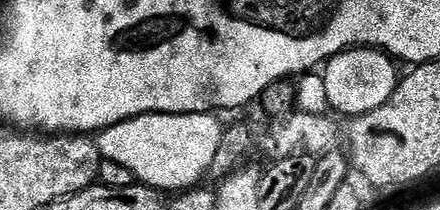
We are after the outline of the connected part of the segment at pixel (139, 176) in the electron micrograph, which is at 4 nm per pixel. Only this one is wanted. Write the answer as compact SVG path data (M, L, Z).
M216 114L207 115L140 115L138 119L128 119L96 136L95 142L101 150L102 159L110 159L123 165L134 174L138 184L156 187L162 193L180 193L188 188L196 188L201 178L212 168L213 158L221 144L223 126Z

